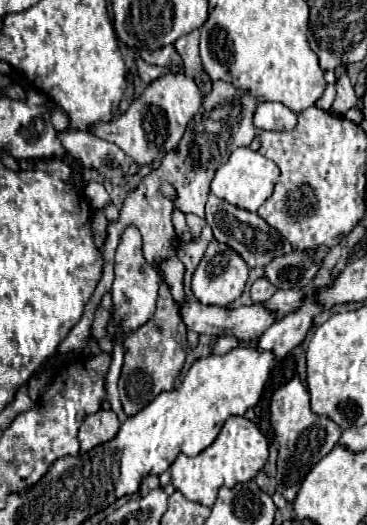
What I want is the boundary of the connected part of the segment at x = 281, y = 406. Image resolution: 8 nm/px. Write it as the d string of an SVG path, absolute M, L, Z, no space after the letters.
M295 376L287 384L281 386L271 396L270 422L279 440L279 460L277 460L277 490L283 494L287 502L295 500L295 492L303 482L303 476L323 458L331 448L335 448L341 428L327 416L315 414L310 407L309 392L305 384Z

